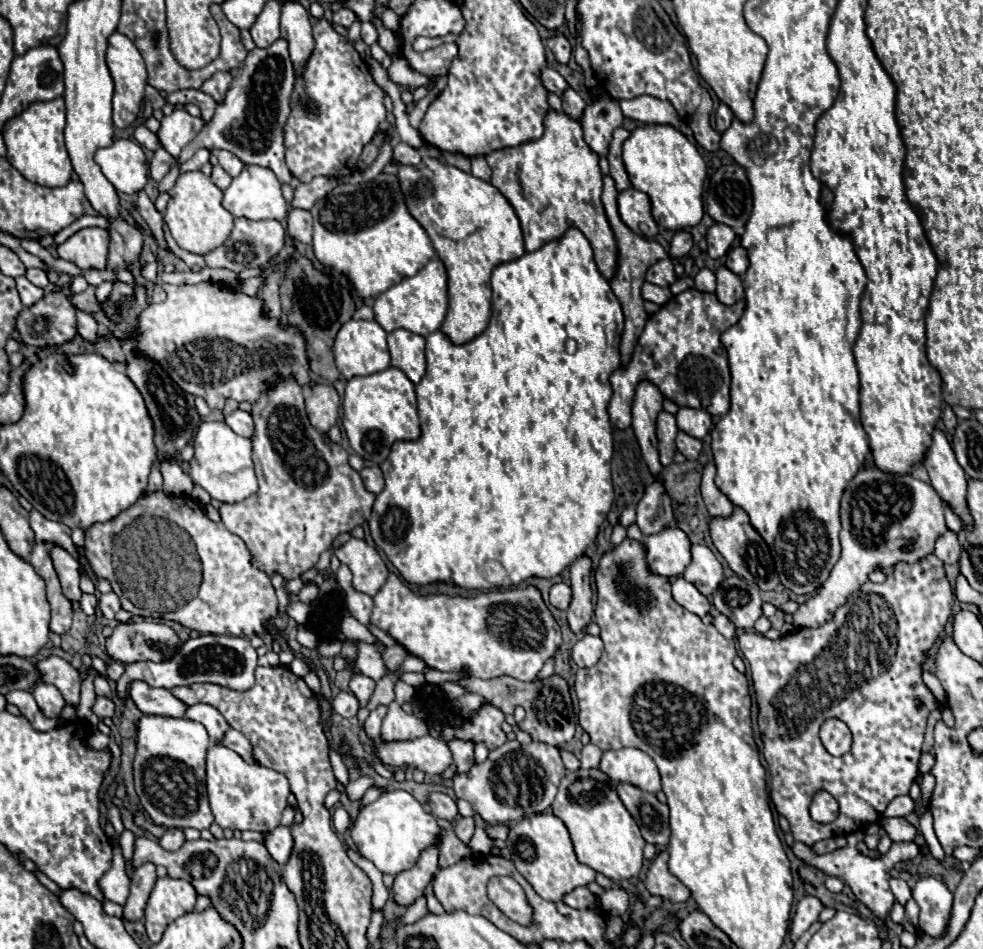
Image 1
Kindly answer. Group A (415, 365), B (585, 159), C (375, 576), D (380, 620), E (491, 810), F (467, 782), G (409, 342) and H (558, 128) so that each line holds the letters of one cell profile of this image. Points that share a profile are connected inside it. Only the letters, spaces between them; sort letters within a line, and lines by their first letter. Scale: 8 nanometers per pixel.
A G
B H
C
D
E F

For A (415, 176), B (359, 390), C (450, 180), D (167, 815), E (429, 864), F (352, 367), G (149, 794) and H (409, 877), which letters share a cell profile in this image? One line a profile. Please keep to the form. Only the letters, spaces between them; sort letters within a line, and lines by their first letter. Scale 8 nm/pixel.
A C
B
D G
E H
F

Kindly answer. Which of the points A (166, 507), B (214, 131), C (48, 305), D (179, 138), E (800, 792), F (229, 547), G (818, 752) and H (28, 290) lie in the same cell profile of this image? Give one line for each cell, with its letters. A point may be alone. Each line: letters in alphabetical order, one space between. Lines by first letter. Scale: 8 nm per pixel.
A F
B
C
D
E G
H

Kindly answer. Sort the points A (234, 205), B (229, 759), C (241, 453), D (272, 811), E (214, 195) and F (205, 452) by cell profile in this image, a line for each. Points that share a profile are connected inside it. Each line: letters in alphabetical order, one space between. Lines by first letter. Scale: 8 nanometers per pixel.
A
B D
C F
E

